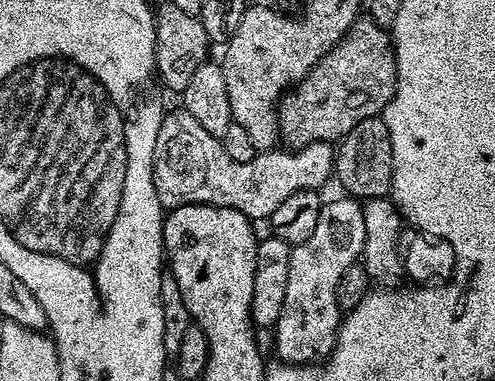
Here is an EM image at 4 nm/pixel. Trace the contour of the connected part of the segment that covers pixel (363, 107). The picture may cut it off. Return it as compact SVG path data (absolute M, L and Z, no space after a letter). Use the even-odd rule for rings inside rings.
M357 18L350 26L347 36L340 43L332 47L325 56L311 68L304 77L294 87L285 92L278 105L278 119L280 122L280 140L283 141L289 149L305 148L311 144L327 144L329 142L339 142L344 139L351 128L358 126L358 122L362 122L371 116L380 116L383 113L385 106L392 100L392 95L396 89L396 51L392 45L392 38L389 29L378 26L373 20L367 18Z

